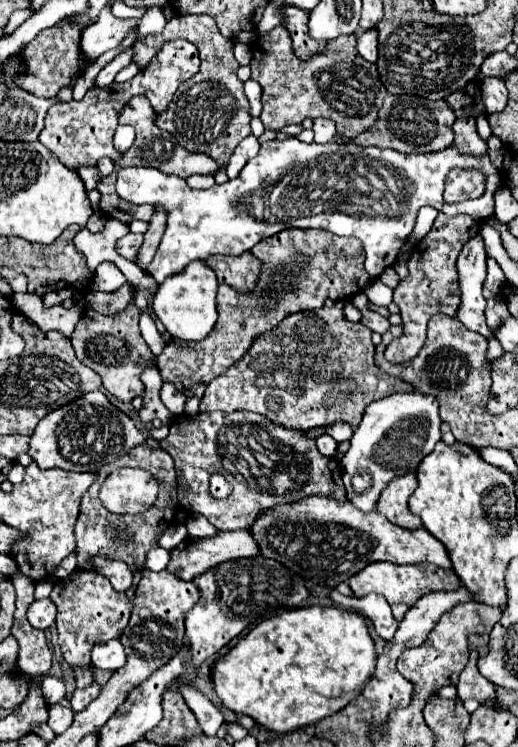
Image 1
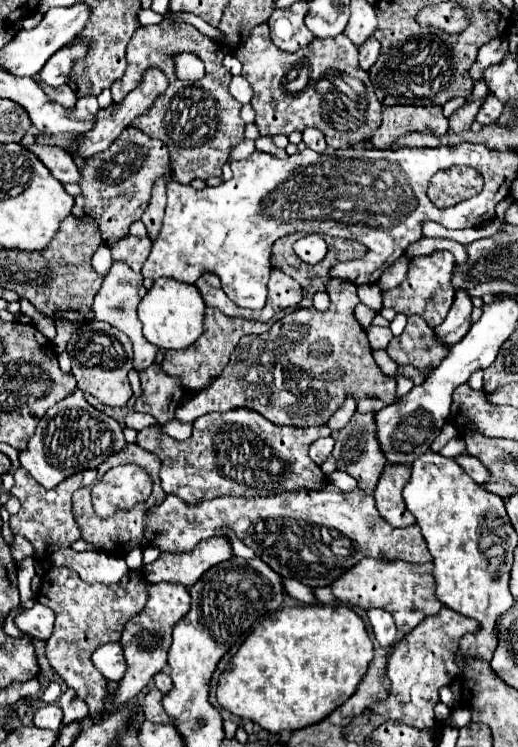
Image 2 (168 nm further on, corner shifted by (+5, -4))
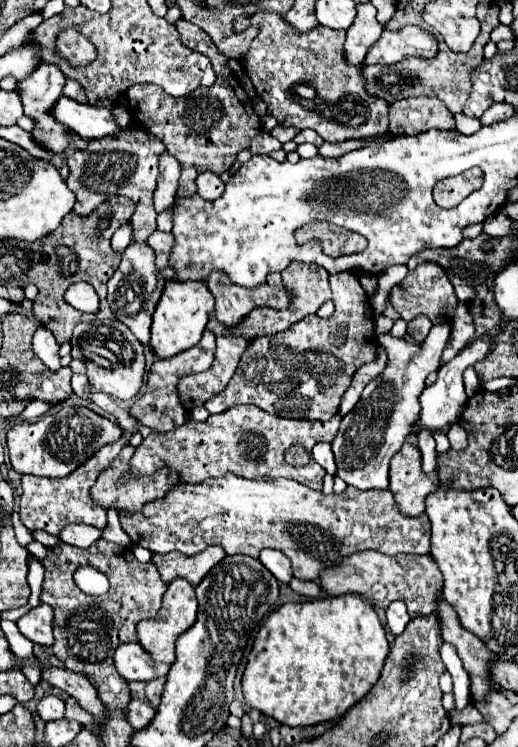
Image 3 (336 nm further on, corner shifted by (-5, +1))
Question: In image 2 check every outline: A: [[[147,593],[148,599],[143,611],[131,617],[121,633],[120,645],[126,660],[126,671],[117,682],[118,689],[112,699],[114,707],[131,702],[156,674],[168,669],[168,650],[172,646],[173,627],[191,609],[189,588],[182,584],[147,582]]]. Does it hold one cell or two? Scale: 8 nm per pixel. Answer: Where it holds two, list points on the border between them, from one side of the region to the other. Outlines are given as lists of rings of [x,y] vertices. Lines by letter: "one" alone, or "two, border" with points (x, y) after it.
A: one

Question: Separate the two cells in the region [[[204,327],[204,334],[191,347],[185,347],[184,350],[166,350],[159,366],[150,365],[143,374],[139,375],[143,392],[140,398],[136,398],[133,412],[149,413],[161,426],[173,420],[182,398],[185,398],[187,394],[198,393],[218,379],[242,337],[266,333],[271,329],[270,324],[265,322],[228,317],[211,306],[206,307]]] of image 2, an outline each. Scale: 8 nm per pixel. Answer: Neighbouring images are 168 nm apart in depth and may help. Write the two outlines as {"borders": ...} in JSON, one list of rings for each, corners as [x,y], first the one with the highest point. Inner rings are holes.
{"borders":[[[[207,306],[205,310],[204,334],[200,336],[196,343],[184,350],[166,350],[162,363],[159,365],[166,375],[176,378],[184,387],[188,395],[198,393],[205,386],[212,384],[218,379],[223,371],[230,355],[234,351],[240,339],[246,335],[262,334],[271,329],[270,324],[257,322],[243,318],[228,317],[215,307]]],[[[154,364],[139,376],[143,392],[140,398],[136,398],[133,412],[149,413],[161,426],[173,420],[177,407],[181,405],[180,400],[187,396],[180,381],[166,375]]]]}

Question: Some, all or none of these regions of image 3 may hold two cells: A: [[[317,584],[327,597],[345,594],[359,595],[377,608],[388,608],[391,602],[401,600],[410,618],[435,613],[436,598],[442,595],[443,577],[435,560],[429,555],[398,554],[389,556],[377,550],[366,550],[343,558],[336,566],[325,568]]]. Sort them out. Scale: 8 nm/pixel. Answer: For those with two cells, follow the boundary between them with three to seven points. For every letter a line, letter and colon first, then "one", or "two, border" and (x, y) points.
A: one

